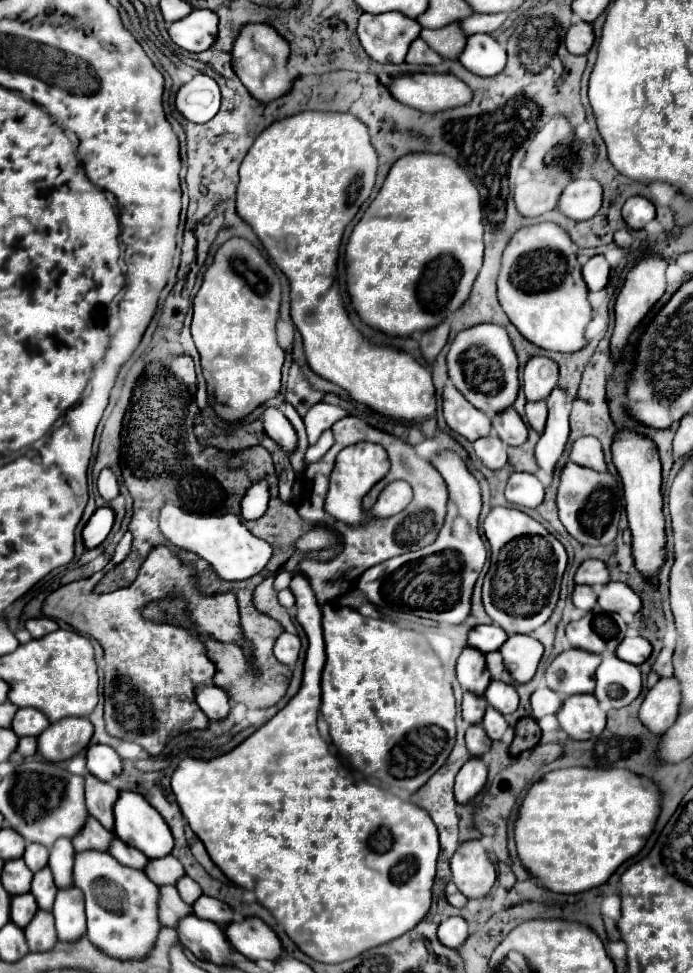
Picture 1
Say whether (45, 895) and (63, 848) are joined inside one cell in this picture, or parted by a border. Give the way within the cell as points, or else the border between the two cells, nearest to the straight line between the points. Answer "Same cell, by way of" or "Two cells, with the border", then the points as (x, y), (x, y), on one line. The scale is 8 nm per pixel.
Two cells, with the border (47, 865), (50, 867), (50, 870), (52, 871), (54, 877), (54, 882), (56, 883), (56, 886), (58, 886), (59, 889)

